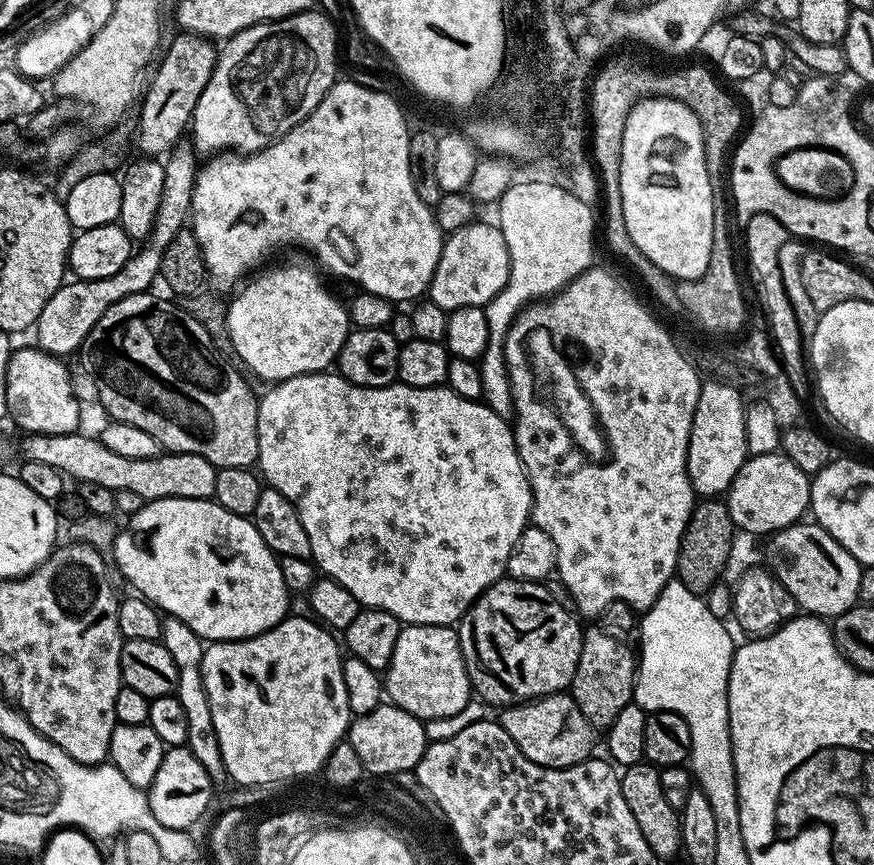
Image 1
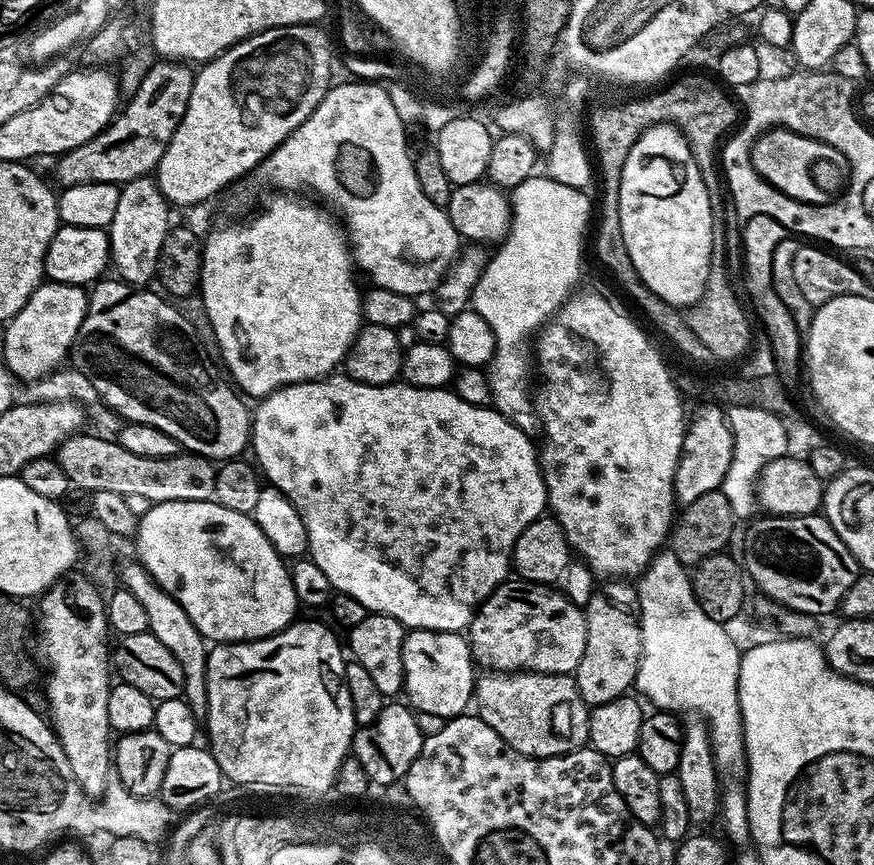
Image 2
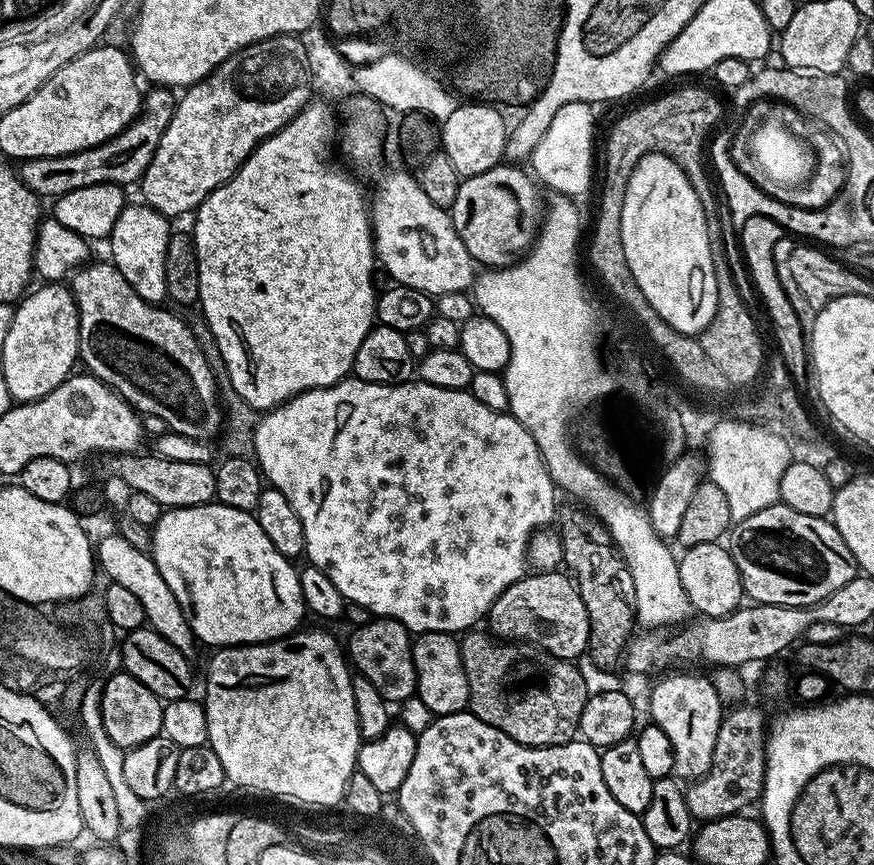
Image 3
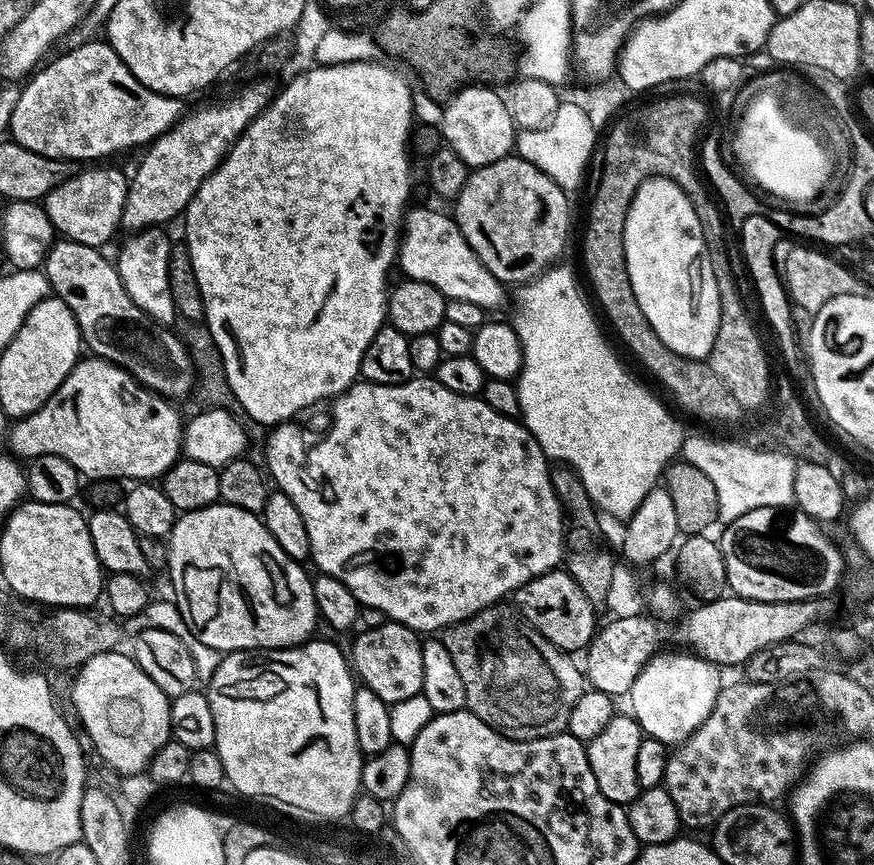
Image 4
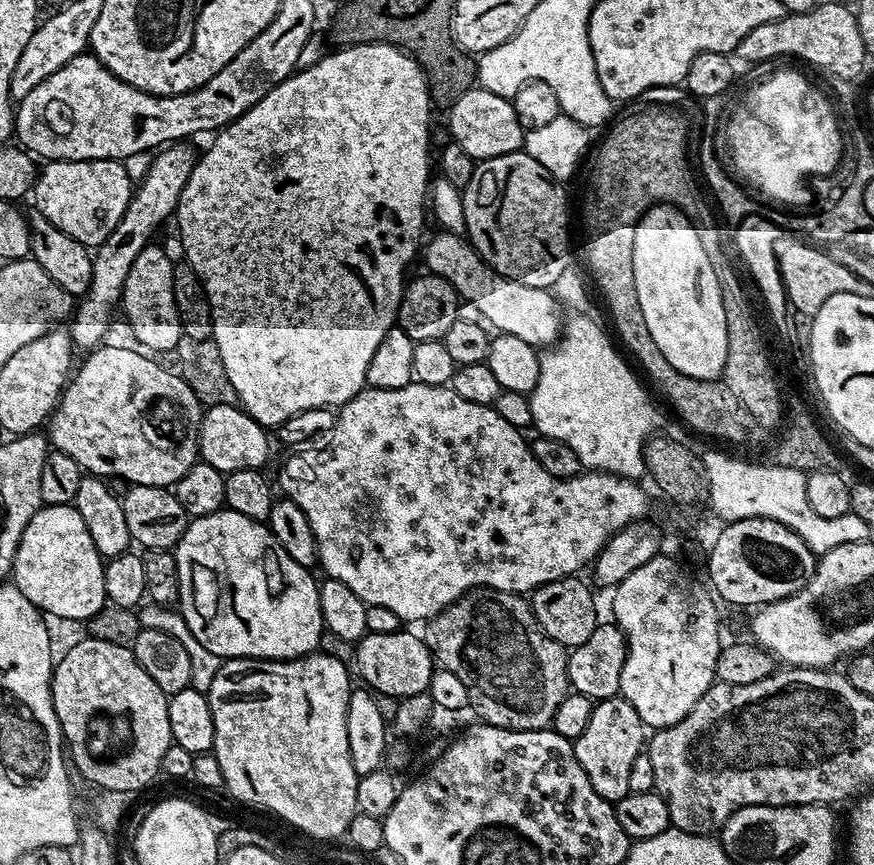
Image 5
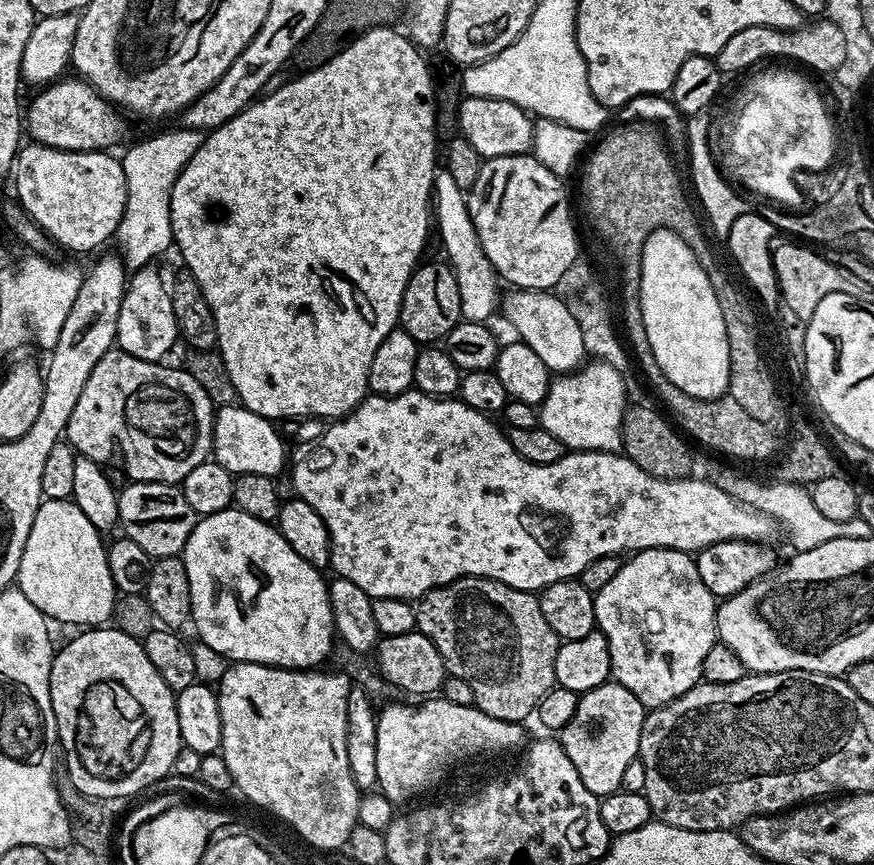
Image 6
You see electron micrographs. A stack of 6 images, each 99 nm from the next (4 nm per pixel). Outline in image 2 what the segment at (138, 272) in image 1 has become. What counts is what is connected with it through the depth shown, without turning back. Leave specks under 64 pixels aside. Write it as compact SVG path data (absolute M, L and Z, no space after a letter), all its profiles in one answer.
M45 282L30 296L30 302L26 302L16 317L7 321L2 360L17 381L43 381L67 361L64 360L67 356L69 359L76 335L88 313L89 297L81 285Z

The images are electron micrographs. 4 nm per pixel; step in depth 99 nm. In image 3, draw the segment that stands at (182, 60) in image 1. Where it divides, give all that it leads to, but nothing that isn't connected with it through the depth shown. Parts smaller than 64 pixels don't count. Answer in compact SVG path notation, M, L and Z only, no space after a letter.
M149 87L143 93L139 116L105 144L61 156L23 161L19 165L18 174L22 182L26 182L26 186L30 186L30 190L34 190L34 194L41 198L47 198L47 196L55 198L62 194L70 194L70 190L82 190L82 186L135 185L144 177L144 171L148 169L158 150L158 142L162 142L162 134L166 134L166 126L170 126L172 109L175 108L176 102L177 97L173 89Z

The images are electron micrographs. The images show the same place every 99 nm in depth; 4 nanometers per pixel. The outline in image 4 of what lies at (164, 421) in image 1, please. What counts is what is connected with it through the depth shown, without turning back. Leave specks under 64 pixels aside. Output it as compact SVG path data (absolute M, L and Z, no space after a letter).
M60 238L44 255L42 271L48 280L49 289L70 306L74 318L80 327L80 339L83 347L88 348L93 357L108 360L117 364L122 370L129 372L144 388L167 396L173 402L180 402L184 395L191 393L194 388L194 369L188 356L186 346L179 335L171 327L158 324L147 316L138 306L134 306L134 298L126 294L126 286L122 286L122 278L118 274L115 263L103 256L100 248L91 248L82 242L74 242Z

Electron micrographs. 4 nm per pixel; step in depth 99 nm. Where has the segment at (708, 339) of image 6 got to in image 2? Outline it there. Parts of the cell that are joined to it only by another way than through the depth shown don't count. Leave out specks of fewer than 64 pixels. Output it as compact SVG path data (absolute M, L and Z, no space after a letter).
M651 124L634 142L620 179L620 225L635 275L653 295L687 310L704 297L712 265L712 203L688 138L675 124Z

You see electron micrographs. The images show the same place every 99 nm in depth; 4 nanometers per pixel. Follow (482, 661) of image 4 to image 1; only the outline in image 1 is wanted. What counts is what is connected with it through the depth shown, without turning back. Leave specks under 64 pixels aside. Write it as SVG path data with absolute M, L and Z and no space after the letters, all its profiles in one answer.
M567 691L505 708L499 713L498 722L506 734L514 738L514 746L518 746L518 750L538 766L569 768L593 755L592 724L586 722L582 710L578 710L574 698Z

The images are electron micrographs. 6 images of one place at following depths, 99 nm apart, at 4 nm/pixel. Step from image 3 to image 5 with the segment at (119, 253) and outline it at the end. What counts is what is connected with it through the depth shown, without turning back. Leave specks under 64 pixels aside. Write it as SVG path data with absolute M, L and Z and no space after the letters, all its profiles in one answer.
M152 242L142 250L142 254L138 254L138 258L134 258L134 266L130 266L130 274L126 274L122 297L124 316L128 319L133 338L137 340L135 343L152 354L171 353L178 346L182 335L178 306L174 306L173 263L173 257L168 257L156 242Z

